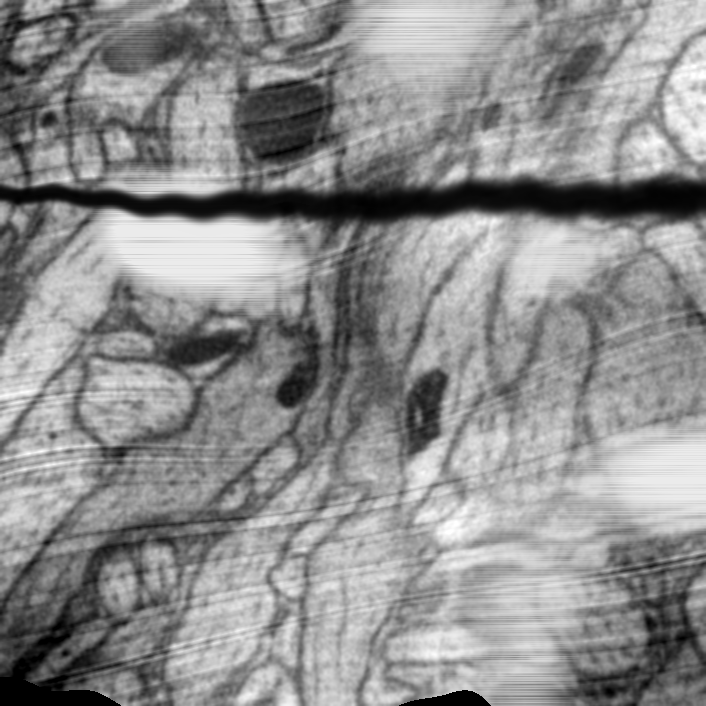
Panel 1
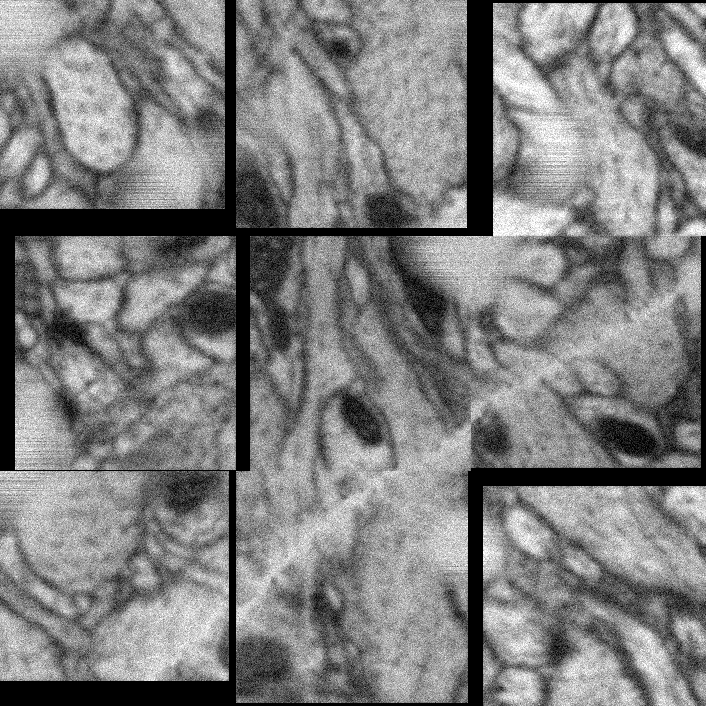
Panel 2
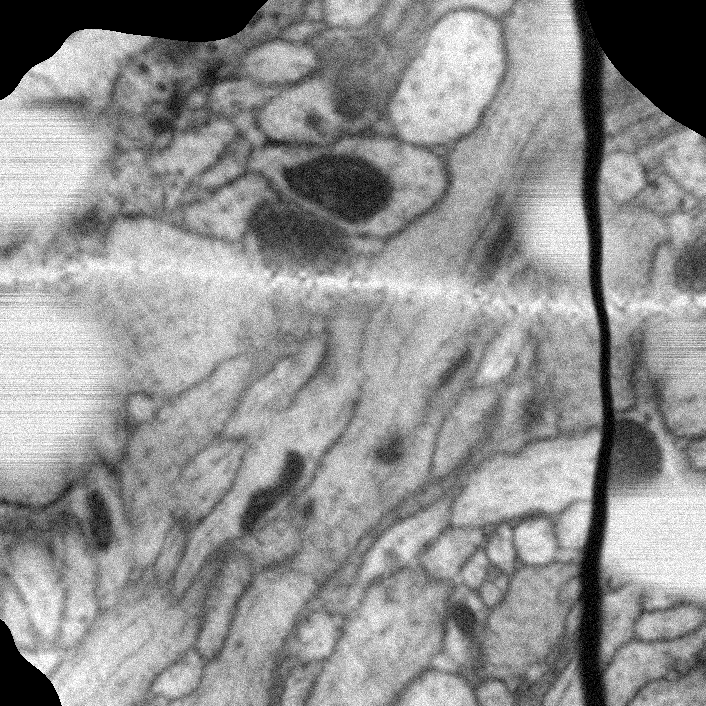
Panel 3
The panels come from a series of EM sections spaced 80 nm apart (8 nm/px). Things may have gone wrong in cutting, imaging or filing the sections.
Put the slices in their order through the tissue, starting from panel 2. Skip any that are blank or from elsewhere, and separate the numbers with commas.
2, 1, 3

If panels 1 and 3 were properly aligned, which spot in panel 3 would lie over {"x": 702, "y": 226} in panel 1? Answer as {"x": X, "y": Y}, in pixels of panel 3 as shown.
{"x": 235, "y": 231}

